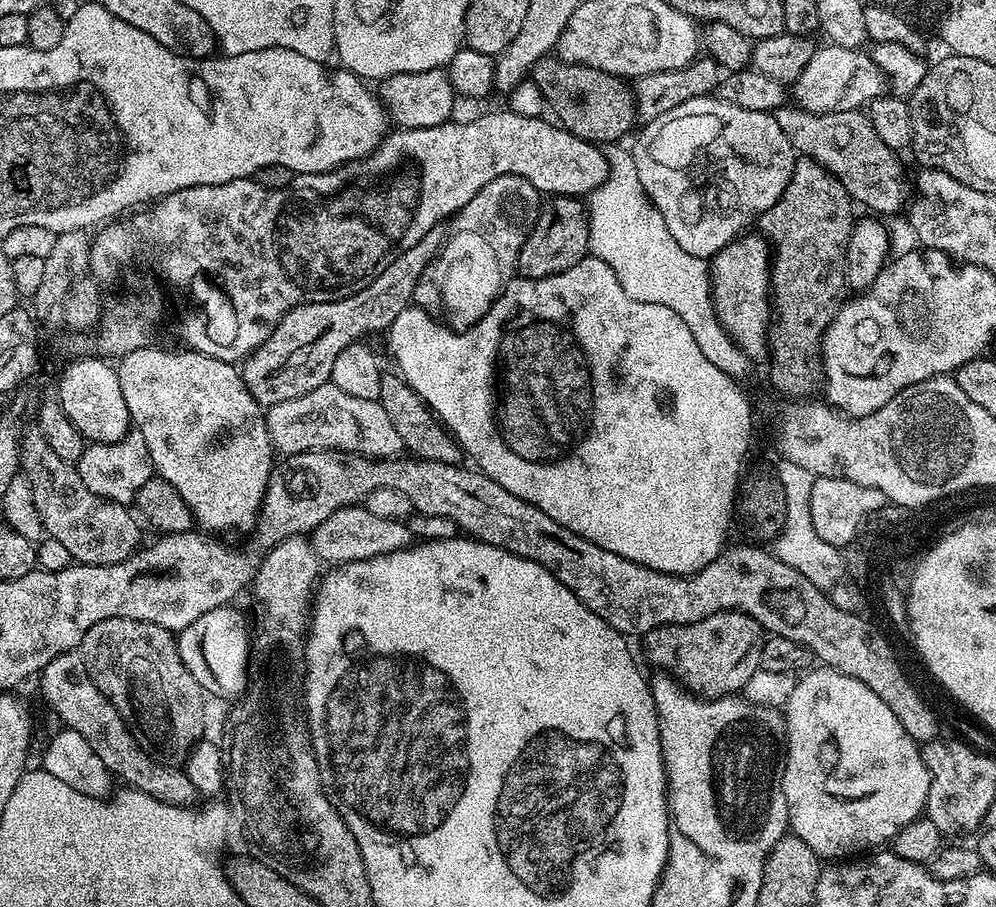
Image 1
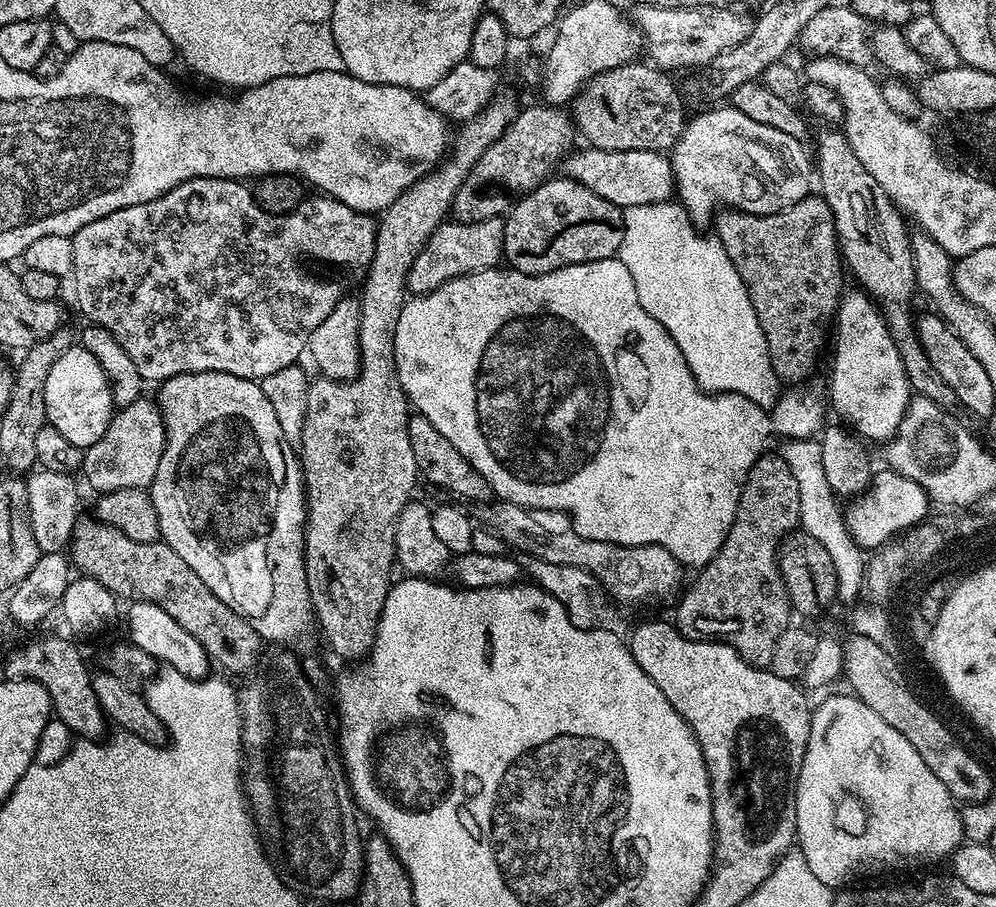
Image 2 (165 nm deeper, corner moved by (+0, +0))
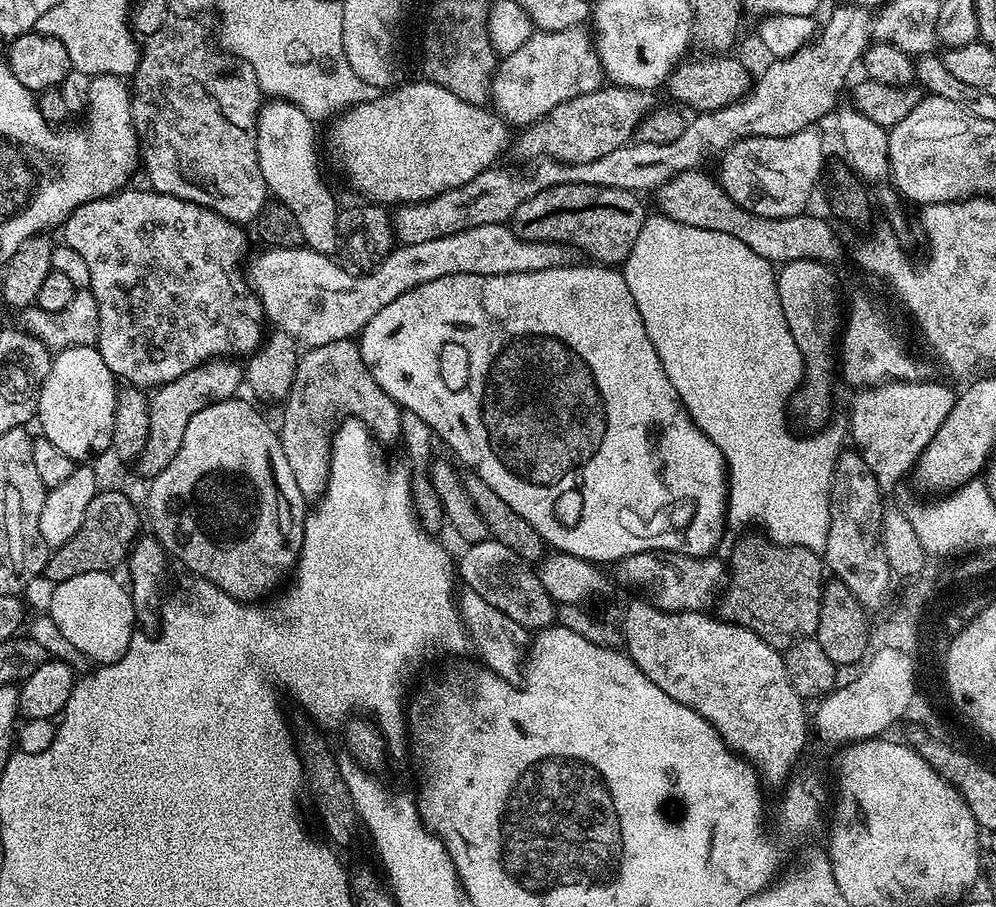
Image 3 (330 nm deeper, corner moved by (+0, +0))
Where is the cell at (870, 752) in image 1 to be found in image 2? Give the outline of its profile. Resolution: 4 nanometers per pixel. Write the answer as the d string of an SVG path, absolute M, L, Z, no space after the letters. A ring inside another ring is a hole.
M855 694L847 695L832 696L829 700L822 701L820 705L815 705L810 726L810 738L806 742L806 750L796 783L795 843L806 858L806 866L810 866L814 878L818 878L818 882L822 882L833 890L840 890L851 885L855 881L852 880L855 876L868 876L871 872L888 872L891 868L904 868L907 864L914 863L916 859L925 860L928 864L936 864L939 860L947 861L966 840L961 809L957 801L952 799L950 790L946 790L946 786L942 786L942 782L934 778L930 766L926 766L926 762L922 762L922 758L918 755L918 750L914 750L914 746L910 746L910 742L906 742L906 738L902 738L902 734L898 734L894 726L882 722L882 718L878 718L878 714L874 714L874 710L866 706L866 702L862 702Z

